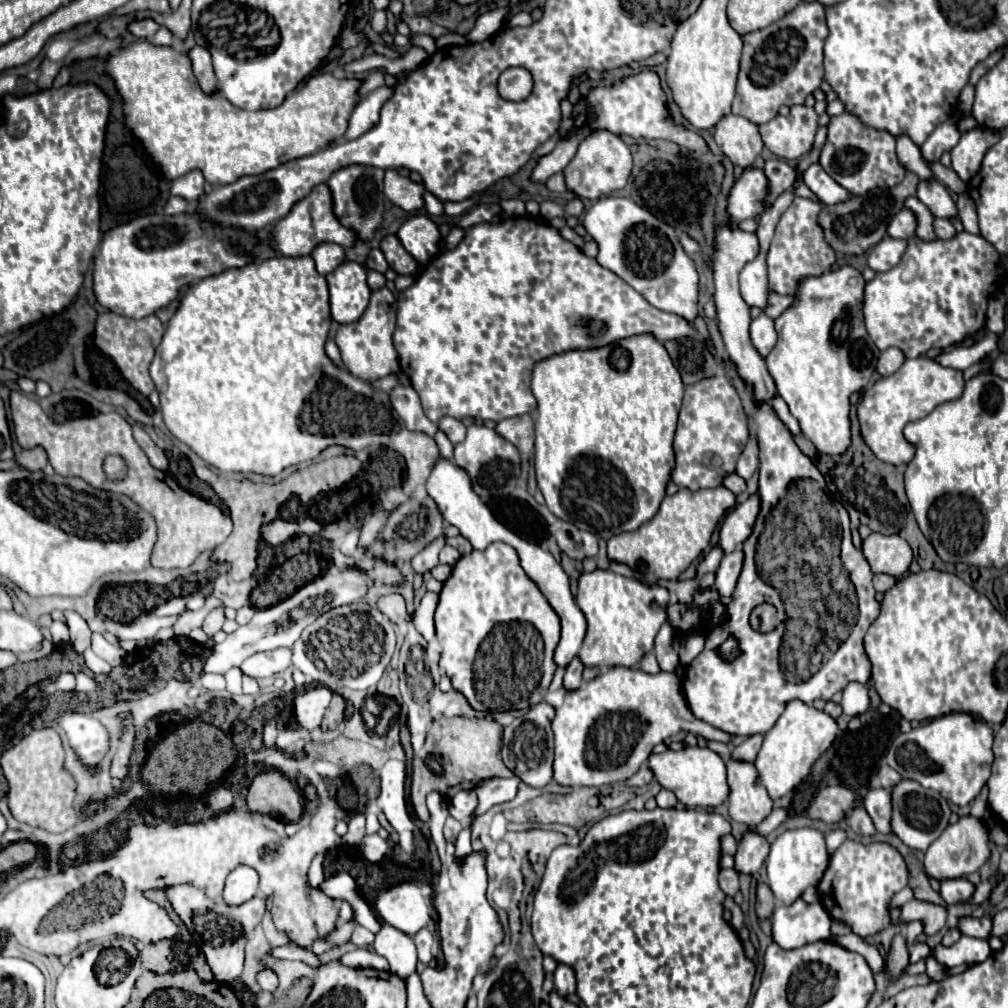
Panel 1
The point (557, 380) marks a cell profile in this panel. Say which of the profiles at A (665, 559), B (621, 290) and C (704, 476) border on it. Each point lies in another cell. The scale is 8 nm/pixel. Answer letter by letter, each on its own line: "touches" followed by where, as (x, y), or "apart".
A: touches (641, 525)
B: touches (581, 350)
C: touches (674, 434)

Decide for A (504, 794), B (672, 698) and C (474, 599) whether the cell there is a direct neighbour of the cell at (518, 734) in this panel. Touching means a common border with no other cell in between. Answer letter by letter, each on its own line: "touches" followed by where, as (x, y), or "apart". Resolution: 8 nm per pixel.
A: touches (518, 777)
B: touches (553, 744)
C: touches (535, 705)

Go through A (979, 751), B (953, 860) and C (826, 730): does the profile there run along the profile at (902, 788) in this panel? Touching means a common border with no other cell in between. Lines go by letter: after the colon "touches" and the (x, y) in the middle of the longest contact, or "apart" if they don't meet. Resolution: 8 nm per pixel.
A: touches (928, 787)
B: touches (937, 837)
C: apart

